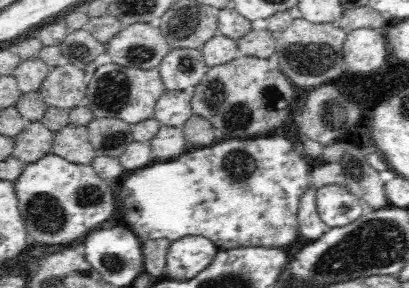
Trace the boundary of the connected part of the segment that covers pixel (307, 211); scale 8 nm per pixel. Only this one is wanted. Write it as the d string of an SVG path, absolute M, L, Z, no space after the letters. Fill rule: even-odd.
M310 185L305 195L300 199L298 207L298 229L301 239L313 242L320 239L328 230L329 226L321 220L317 212L316 187Z

